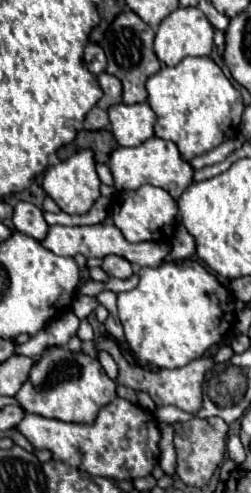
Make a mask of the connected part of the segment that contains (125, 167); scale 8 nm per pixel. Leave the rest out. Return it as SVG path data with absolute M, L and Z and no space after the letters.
M156 136L142 142L142 146L136 146L136 148L116 148L110 154L108 166L114 176L116 190L136 190L144 184L150 184L150 186L158 186L158 188L166 190L174 200L180 198L180 194L192 182L192 174L194 174L192 166L188 162L180 160L176 144L156 138Z

